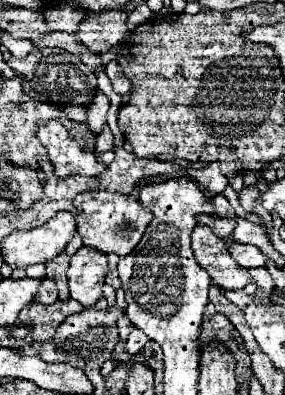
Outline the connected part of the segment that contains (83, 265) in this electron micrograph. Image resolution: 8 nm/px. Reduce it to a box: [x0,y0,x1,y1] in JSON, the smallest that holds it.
[67,246,107,308]

